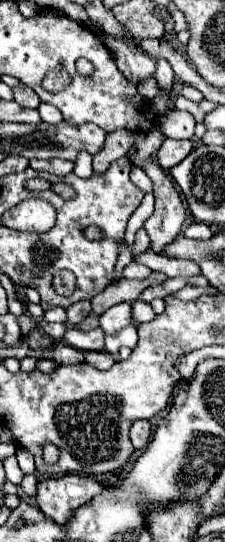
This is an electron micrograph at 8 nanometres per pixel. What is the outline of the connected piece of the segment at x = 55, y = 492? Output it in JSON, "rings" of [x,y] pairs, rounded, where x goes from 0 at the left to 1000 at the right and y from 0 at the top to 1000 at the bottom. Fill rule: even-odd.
{"rings":[[[267,878],[267,882],[178,882],[160,897],[160,930],[169,937],[276,967],[338,945],[338,937],[400,930],[418,915],[444,911],[462,897],[391,878]]]}

